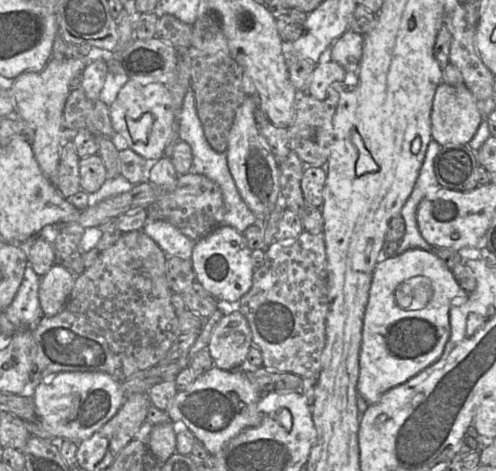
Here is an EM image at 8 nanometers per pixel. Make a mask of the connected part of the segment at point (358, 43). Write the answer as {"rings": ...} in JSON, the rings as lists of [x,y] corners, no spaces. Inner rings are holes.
{"rings":[[[347,29],[331,46],[331,59],[339,63],[349,77],[357,74],[363,52],[363,36]]]}

